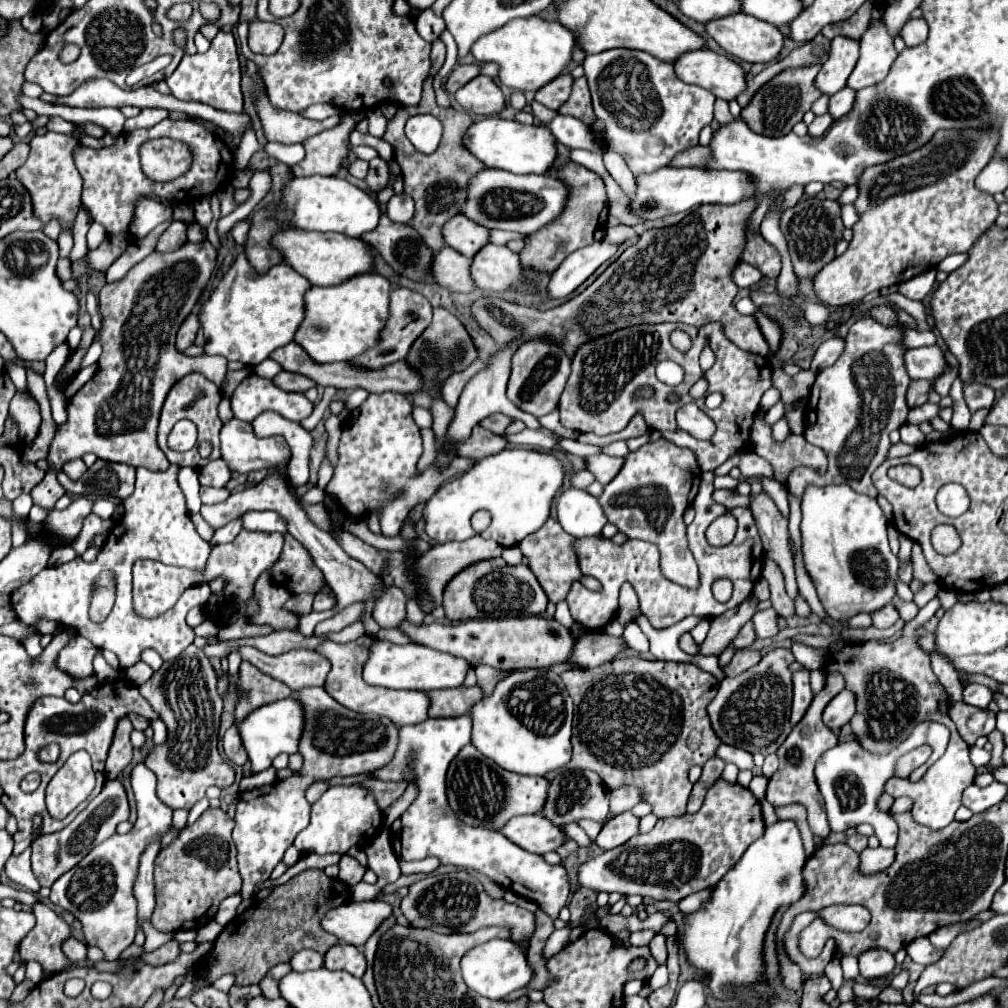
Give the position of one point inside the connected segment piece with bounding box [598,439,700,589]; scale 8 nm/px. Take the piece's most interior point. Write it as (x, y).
(647, 499)

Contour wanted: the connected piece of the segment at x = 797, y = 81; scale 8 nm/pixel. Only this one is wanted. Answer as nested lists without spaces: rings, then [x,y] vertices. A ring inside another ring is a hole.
[[[812,65],[812,67],[786,69],[780,75],[776,75],[754,95],[750,105],[742,109],[742,119],[746,119],[746,125],[758,135],[782,137],[790,133],[792,127],[798,121],[802,121],[804,113],[810,111],[812,103],[820,97],[820,91],[814,87],[814,77],[818,71],[820,71],[820,65]]]

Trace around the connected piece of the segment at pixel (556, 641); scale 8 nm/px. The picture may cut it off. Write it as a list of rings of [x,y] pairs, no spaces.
[[[502,617],[502,619],[468,619],[458,625],[444,625],[432,621],[428,625],[412,625],[404,621],[400,629],[414,641],[426,647],[452,653],[456,657],[464,657],[474,667],[478,663],[486,663],[496,669],[548,669],[552,665],[568,663],[576,639],[572,637],[570,629],[566,629],[556,619],[548,617]]]

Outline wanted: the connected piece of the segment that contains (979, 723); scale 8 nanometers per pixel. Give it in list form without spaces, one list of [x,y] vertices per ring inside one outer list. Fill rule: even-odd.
[[[962,701],[950,703],[948,715],[956,723],[956,729],[958,729],[960,737],[968,745],[974,745],[974,741],[980,735],[988,735],[996,727],[996,713],[994,711],[970,707],[970,705],[962,703]]]

